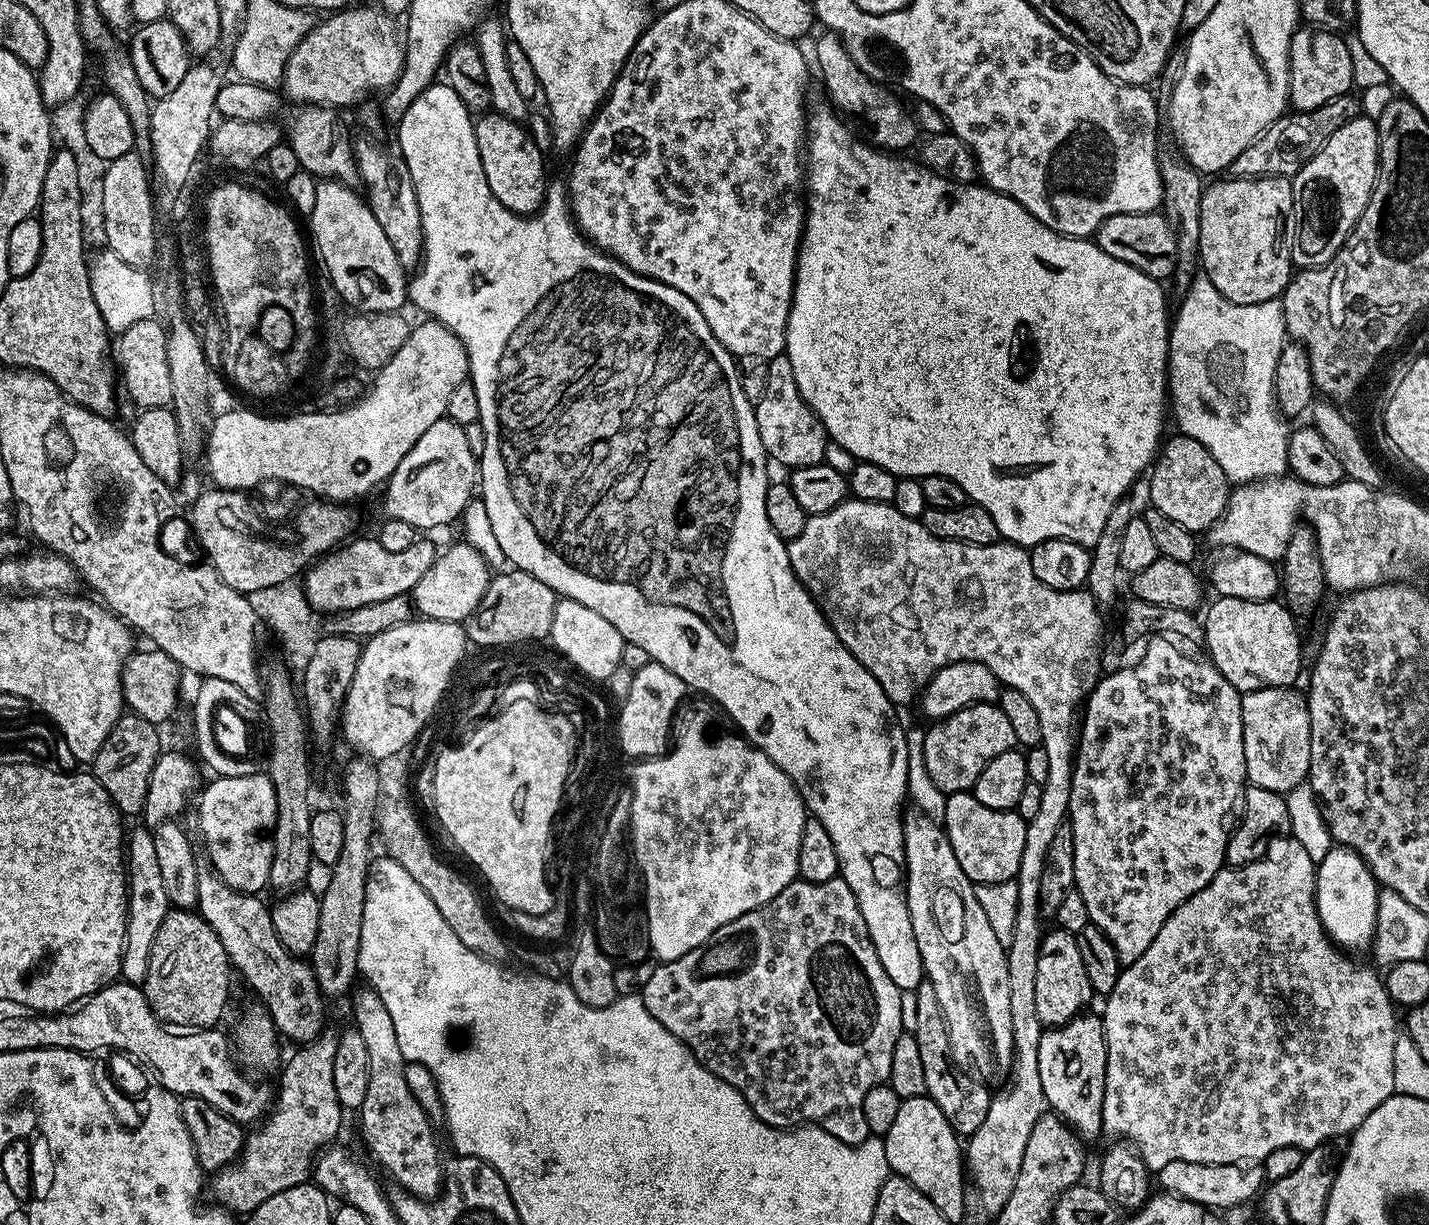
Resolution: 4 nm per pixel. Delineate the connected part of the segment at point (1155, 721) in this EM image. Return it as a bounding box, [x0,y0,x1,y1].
[1068,635,1246,966]

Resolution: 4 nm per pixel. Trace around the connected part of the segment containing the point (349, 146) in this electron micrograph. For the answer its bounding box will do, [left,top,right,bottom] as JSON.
[286,104,357,186]

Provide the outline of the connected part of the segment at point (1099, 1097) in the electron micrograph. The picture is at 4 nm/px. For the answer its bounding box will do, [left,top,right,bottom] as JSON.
[1038,1015,1110,1142]

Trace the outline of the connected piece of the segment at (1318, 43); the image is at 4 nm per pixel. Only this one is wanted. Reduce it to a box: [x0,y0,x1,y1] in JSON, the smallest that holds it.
[1288,26,1353,112]

